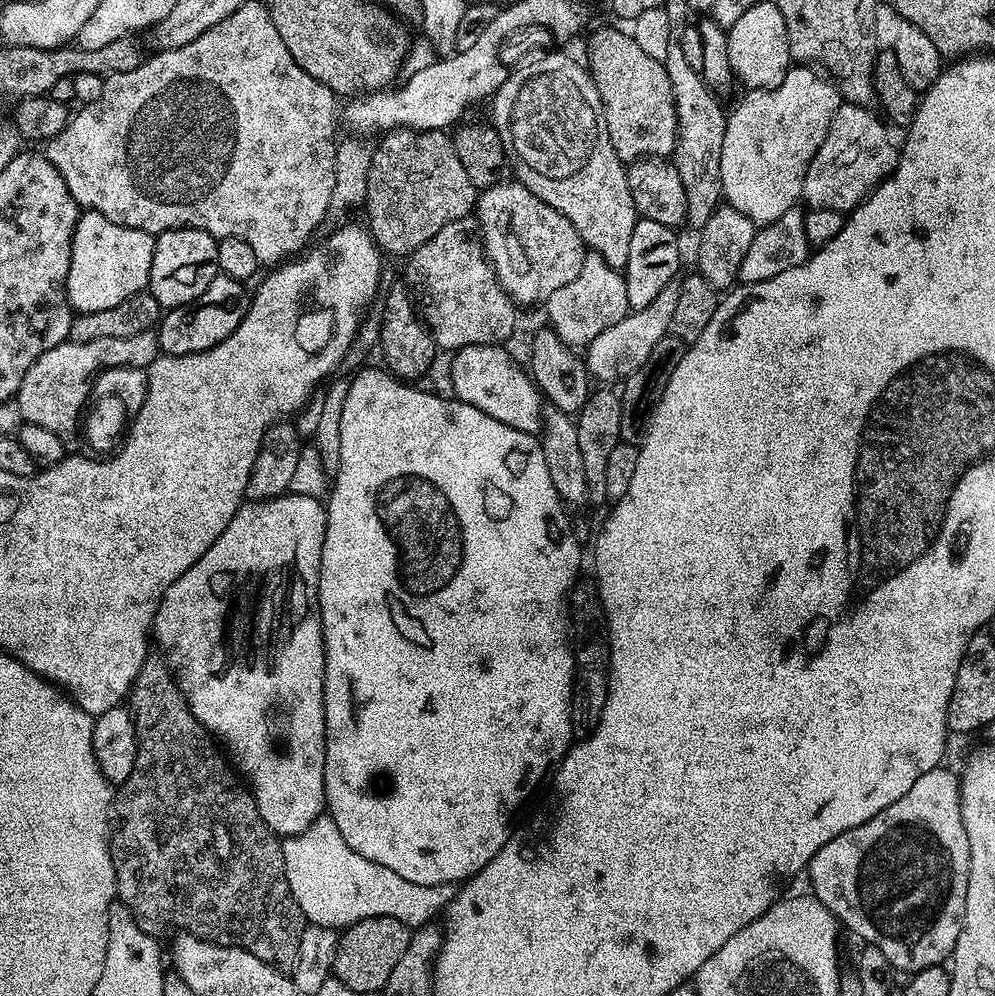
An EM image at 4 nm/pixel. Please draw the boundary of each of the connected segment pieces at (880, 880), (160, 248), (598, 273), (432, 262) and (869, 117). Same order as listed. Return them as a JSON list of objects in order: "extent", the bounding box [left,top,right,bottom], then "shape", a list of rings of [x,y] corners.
[{"extent":[807,766,970,974],"shape":[[[947,766],[922,774],[922,778],[918,778],[918,782],[914,782],[914,786],[910,786],[910,790],[906,790],[906,794],[898,798],[898,802],[890,802],[890,806],[874,814],[870,822],[862,822],[862,826],[854,826],[854,830],[846,830],[846,834],[838,834],[838,838],[830,838],[830,842],[826,842],[826,846],[822,846],[822,850],[818,850],[818,854],[814,854],[814,858],[808,863],[807,876],[812,883],[811,895],[820,900],[822,906],[826,906],[826,910],[830,910],[843,927],[845,924],[854,935],[861,936],[864,944],[878,946],[878,950],[882,950],[882,954],[890,958],[893,969],[900,971],[901,968],[904,974],[911,974],[926,970],[935,964],[943,965],[951,957],[954,946],[958,942],[958,934],[962,930],[962,922],[966,914],[966,890],[970,878],[970,838],[966,838],[966,826],[962,822],[959,775],[955,771],[952,773]]]},{"extent":[147,228,218,309],"shape":[[[172,228],[156,236],[154,262],[150,266],[147,291],[159,302],[161,309],[177,308],[194,302],[218,275],[218,241],[197,228]]]},{"extent":[546,254,629,349],"shape":[[[595,254],[585,255],[582,270],[578,270],[578,278],[574,282],[566,282],[562,290],[554,290],[546,302],[548,320],[551,331],[558,334],[572,348],[587,349],[598,334],[622,317],[629,315],[628,299],[626,298],[626,282],[623,271],[611,268],[601,256]]]},{"extent":[402,218,517,350],"shape":[[[472,218],[452,221],[443,226],[429,241],[407,257],[408,269],[402,275],[413,301],[418,305],[419,315],[431,336],[436,341],[437,349],[457,350],[479,344],[503,345],[511,338],[516,328],[517,305],[502,290],[498,278],[484,253],[484,241],[480,239],[480,229]]]},{"extent":[802,102,900,213],"shape":[[[844,102],[834,114],[830,130],[806,170],[802,200],[809,209],[825,208],[851,213],[881,180],[896,169],[896,163],[900,161],[897,145],[892,145],[884,129],[885,121],[870,111],[865,105]]]}]

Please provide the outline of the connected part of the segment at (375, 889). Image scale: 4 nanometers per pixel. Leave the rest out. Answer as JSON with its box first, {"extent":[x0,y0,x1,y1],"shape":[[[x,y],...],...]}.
{"extent":[282,814,456,930],"shape":[[[327,814],[298,835],[287,837],[282,847],[288,885],[309,925],[343,930],[362,918],[385,916],[398,918],[398,922],[415,930],[433,923],[456,896],[455,884],[418,886],[418,882],[410,882],[394,874],[394,870],[362,858],[362,854],[346,846],[338,826]]]}

